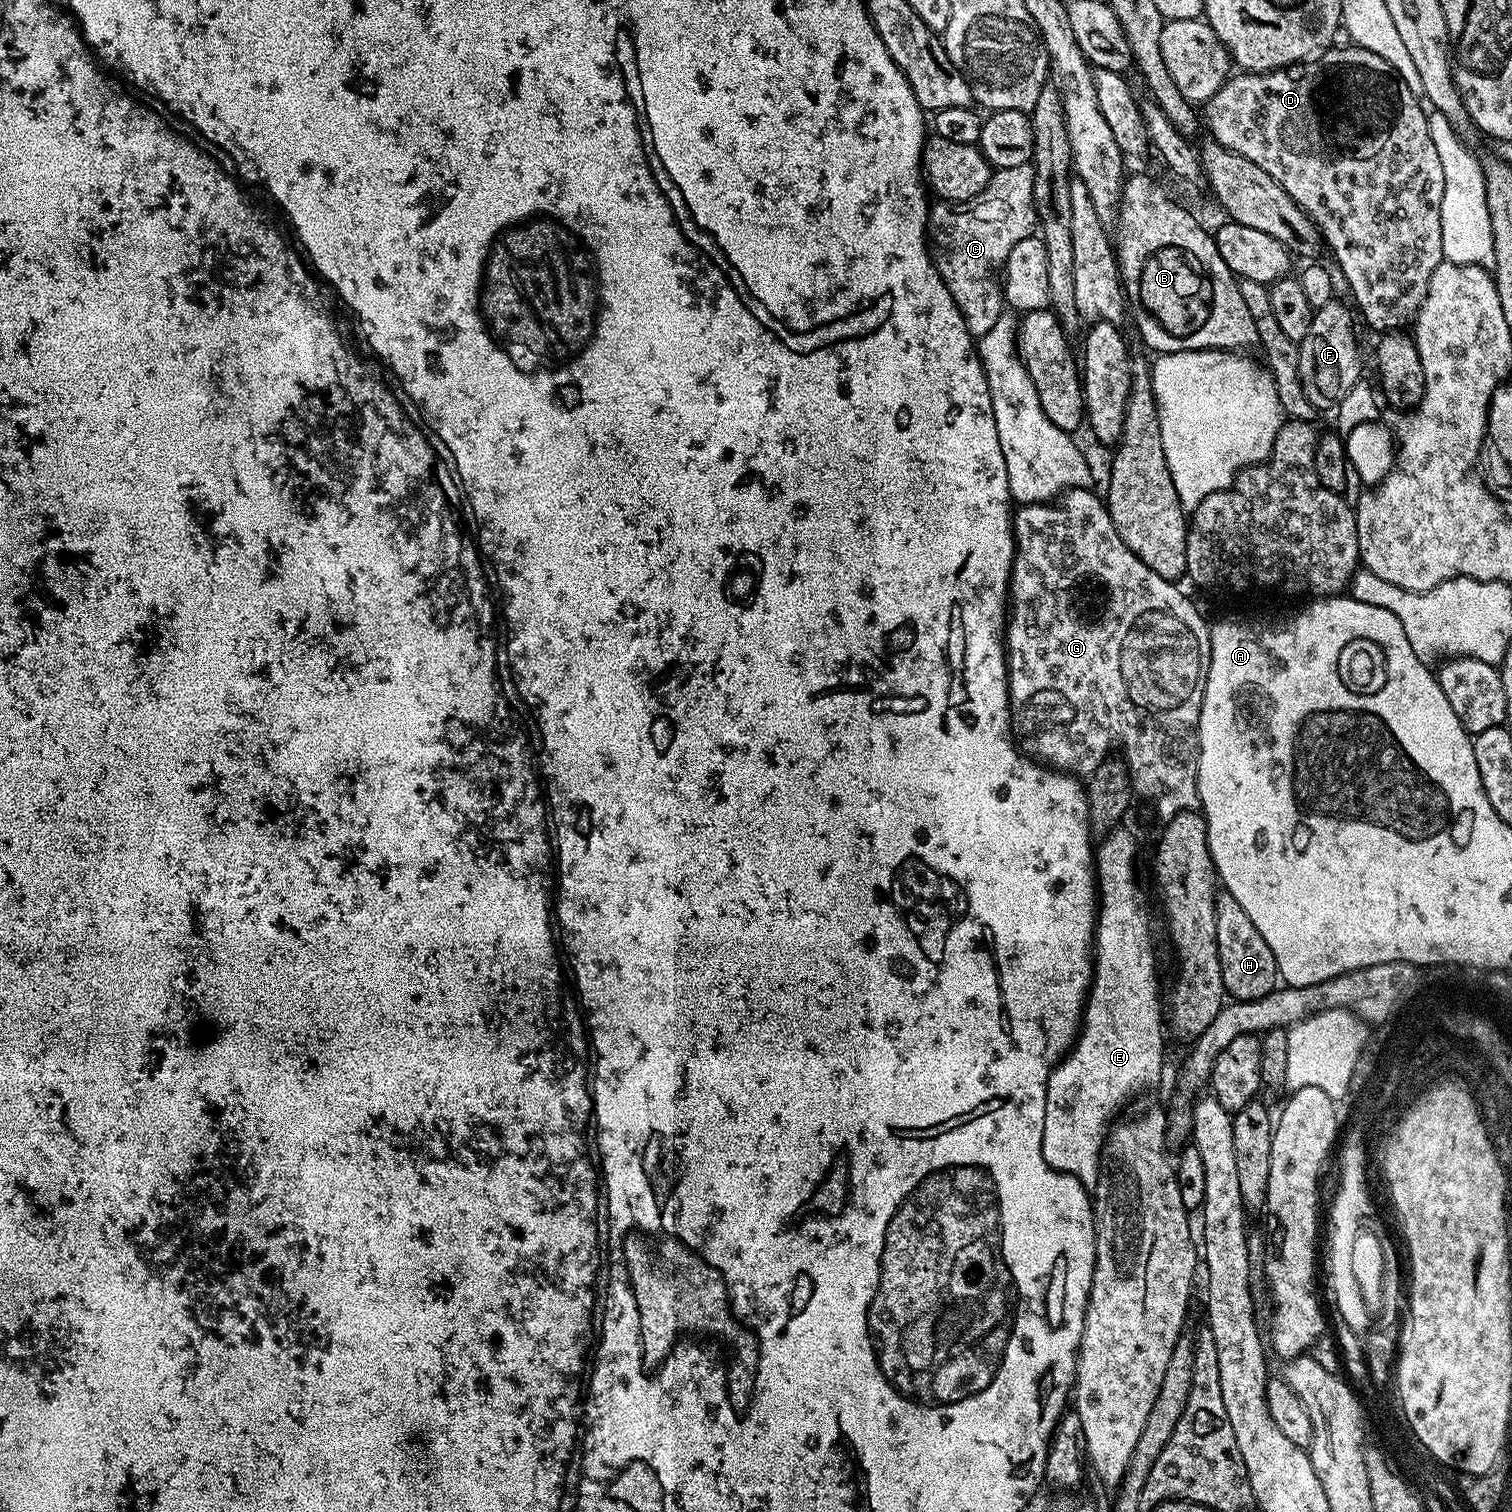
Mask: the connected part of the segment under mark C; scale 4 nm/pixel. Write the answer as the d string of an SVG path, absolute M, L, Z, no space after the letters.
M1031 163L995 169L986 190L982 190L982 194L974 198L955 202L936 202L931 205L928 213L927 239L930 241L932 262L936 265L940 277L944 279L946 290L950 290L950 298L954 298L958 306L966 330L974 338L987 334L994 326L994 322L998 322L998 318L1006 312L1001 281L984 279L995 268L997 271L1008 259L1010 250L1014 250L1014 246L1018 246L1022 238L1033 235L1037 228L1034 206L1034 168Z

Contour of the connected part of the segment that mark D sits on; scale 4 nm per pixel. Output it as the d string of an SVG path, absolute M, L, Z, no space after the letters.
M1337 46L1329 47L1327 50L1319 53L1315 58L1298 64L1291 64L1288 68L1276 68L1273 72L1241 71L1239 74L1236 74L1240 76L1233 75L1231 78L1225 80L1223 86L1208 99L1207 104L1203 105L1202 116L1206 121L1206 128L1212 131L1209 132L1211 139L1218 141L1223 148L1230 150L1234 154L1242 154L1242 158L1250 158L1250 162L1254 162L1254 166L1262 166L1262 170L1266 170L1266 174L1270 174L1270 178L1274 178L1274 182L1278 182L1282 186L1282 190L1286 190L1286 194L1290 194L1290 198L1294 198L1294 202L1298 202L1298 206L1302 206L1304 213L1316 223L1316 228L1320 231L1323 243L1326 245L1327 251L1328 248L1332 251L1331 259L1339 264L1342 274L1348 283L1348 292L1350 296L1356 299L1356 304L1360 307L1360 312L1364 315L1365 322L1376 331L1376 334L1398 332L1407 329L1407 324L1409 327L1409 325L1415 321L1418 310L1426 298L1426 290L1430 286L1430 278L1434 274L1434 270L1444 260L1444 251L1442 250L1442 194L1444 193L1442 162L1438 158L1438 149L1434 147L1434 138L1430 138L1428 112L1426 111L1425 105L1418 99L1417 93L1412 92L1410 86L1406 86L1406 82L1402 82L1402 78L1392 69L1390 62L1386 62L1386 58L1378 58L1378 54L1370 54L1370 50L1366 50L1365 48L1355 46L1347 46L1348 48L1336 47Z

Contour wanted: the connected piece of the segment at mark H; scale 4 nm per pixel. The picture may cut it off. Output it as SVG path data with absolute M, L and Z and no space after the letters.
M1223 890L1216 893L1216 941L1224 989L1233 999L1260 999L1277 987L1277 963L1270 946L1266 946L1266 938L1258 934L1258 926L1250 922L1242 905L1229 892Z

